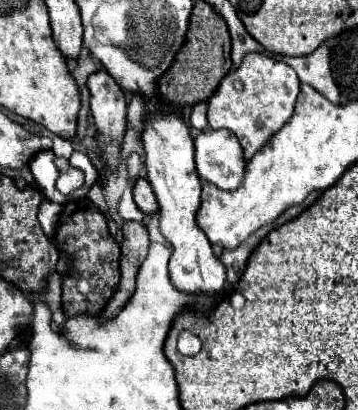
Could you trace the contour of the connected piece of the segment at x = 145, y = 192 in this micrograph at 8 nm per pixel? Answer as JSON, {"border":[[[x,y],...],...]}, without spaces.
{"border":[[[136,179],[136,183],[134,183],[134,201],[148,215],[158,211],[158,201],[156,201],[154,191],[150,189],[150,183],[146,179]]]}

